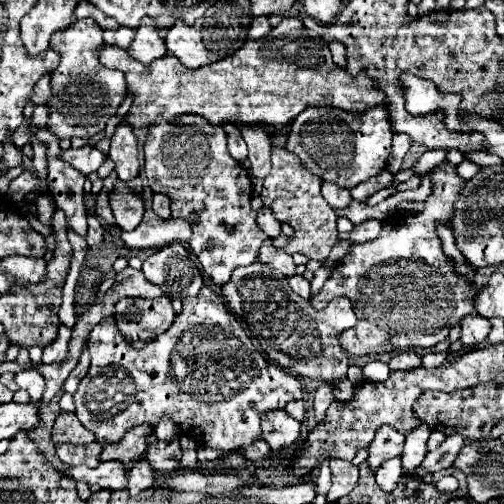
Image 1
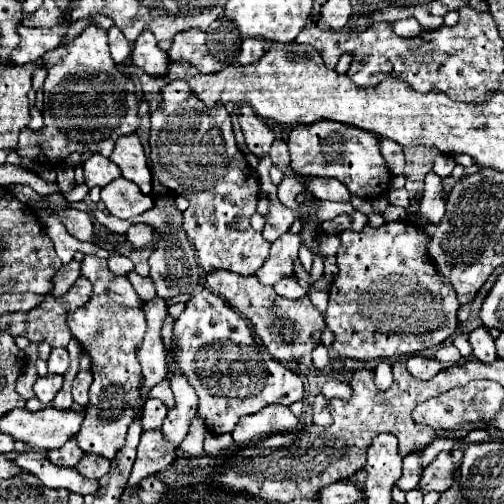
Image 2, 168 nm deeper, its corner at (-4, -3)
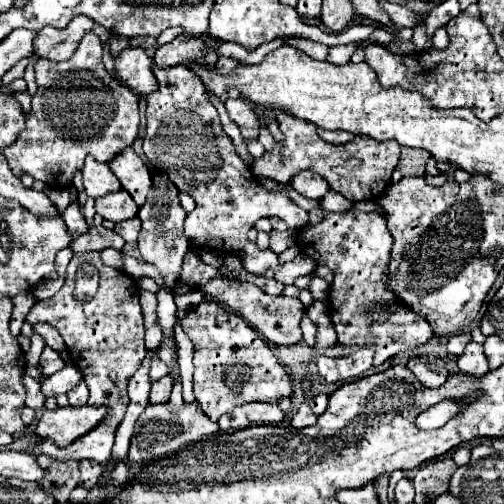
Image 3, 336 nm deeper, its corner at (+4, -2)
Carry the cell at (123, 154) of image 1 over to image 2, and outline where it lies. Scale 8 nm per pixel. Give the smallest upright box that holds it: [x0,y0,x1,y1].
[110,133,152,193]

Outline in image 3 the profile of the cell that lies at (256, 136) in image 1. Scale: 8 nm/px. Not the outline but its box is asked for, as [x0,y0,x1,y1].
[224,98,260,140]

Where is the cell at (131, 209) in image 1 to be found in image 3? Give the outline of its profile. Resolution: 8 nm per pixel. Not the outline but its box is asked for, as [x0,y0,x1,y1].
[96,190,138,222]

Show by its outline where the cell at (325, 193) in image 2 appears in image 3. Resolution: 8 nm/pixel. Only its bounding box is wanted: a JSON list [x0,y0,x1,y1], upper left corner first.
[290,172,330,200]

